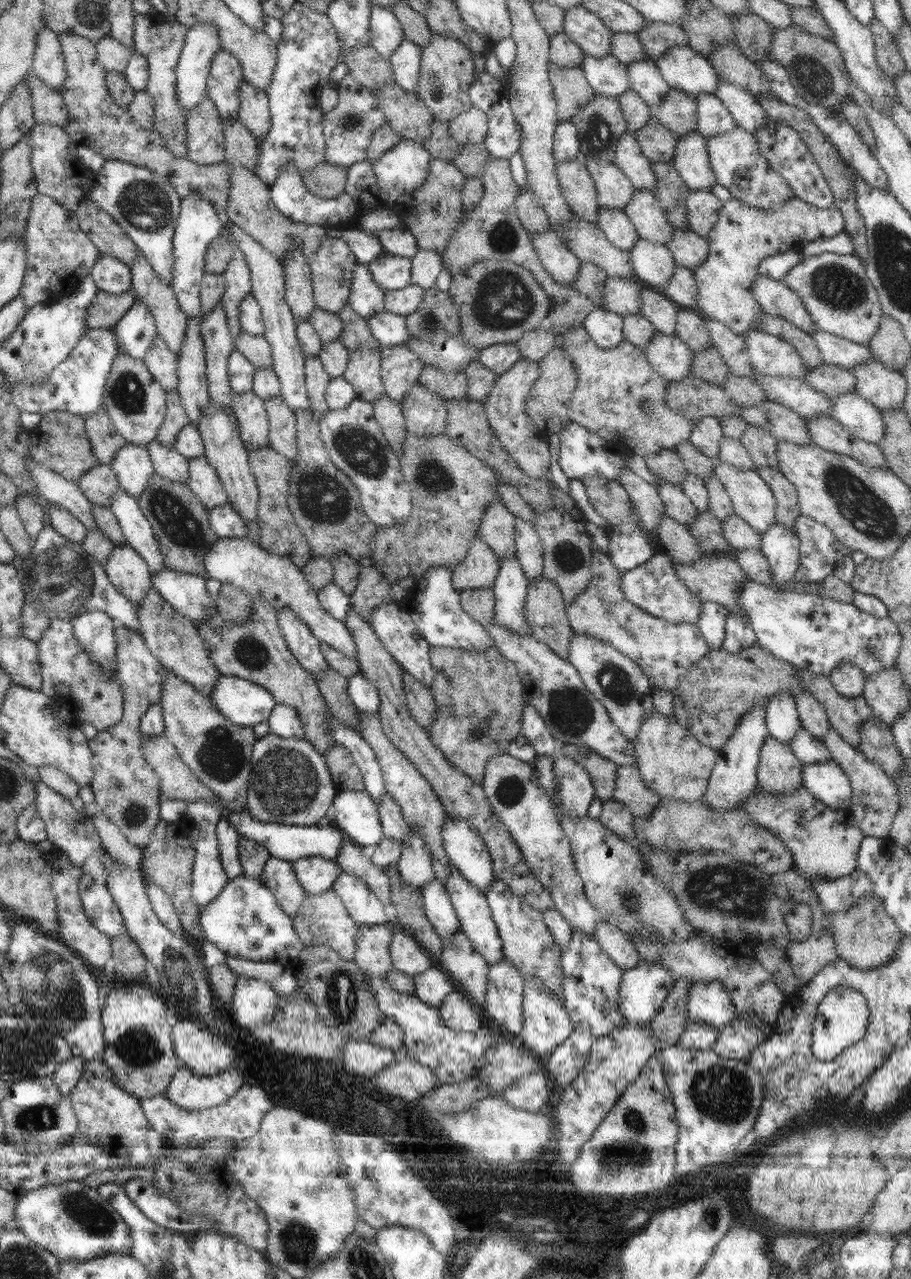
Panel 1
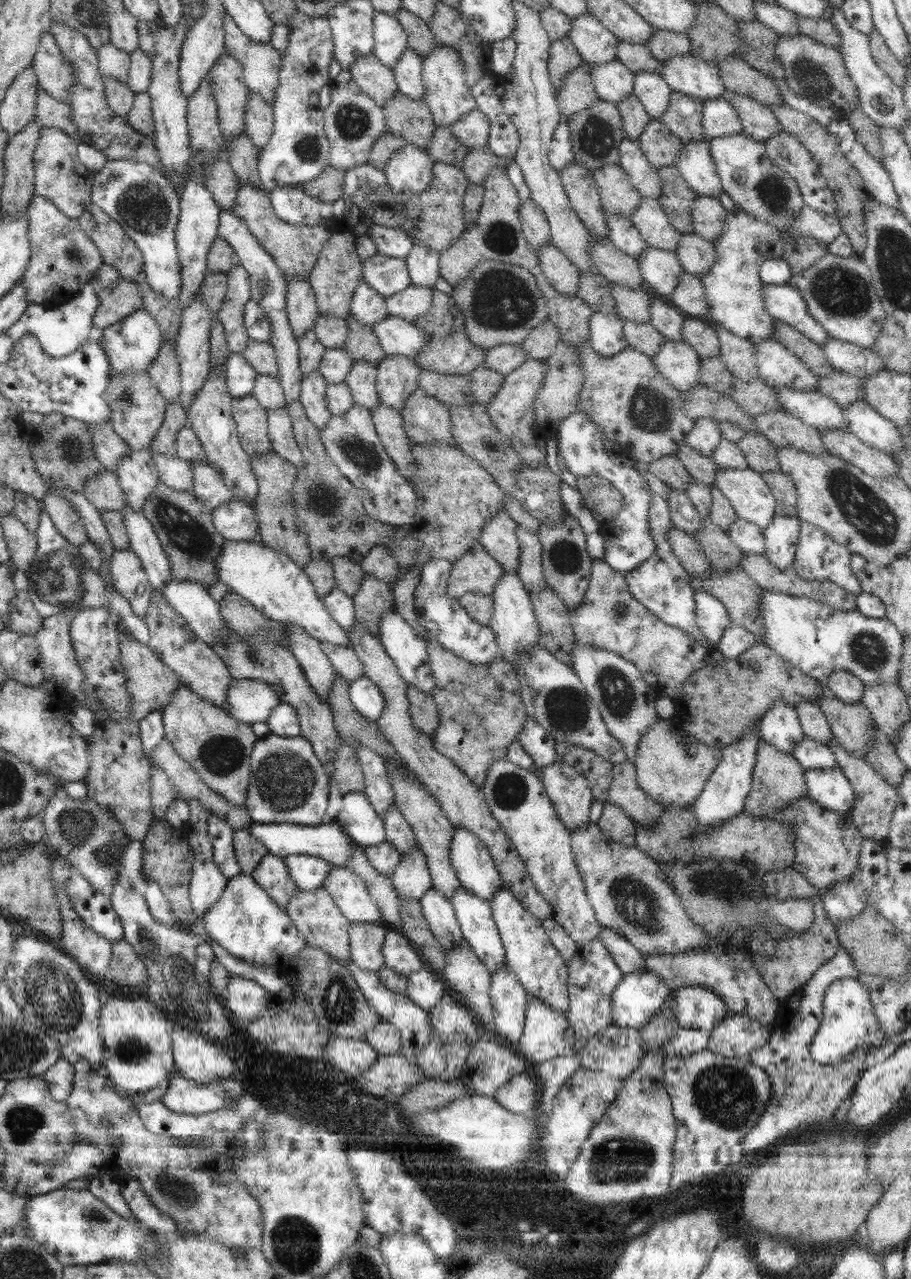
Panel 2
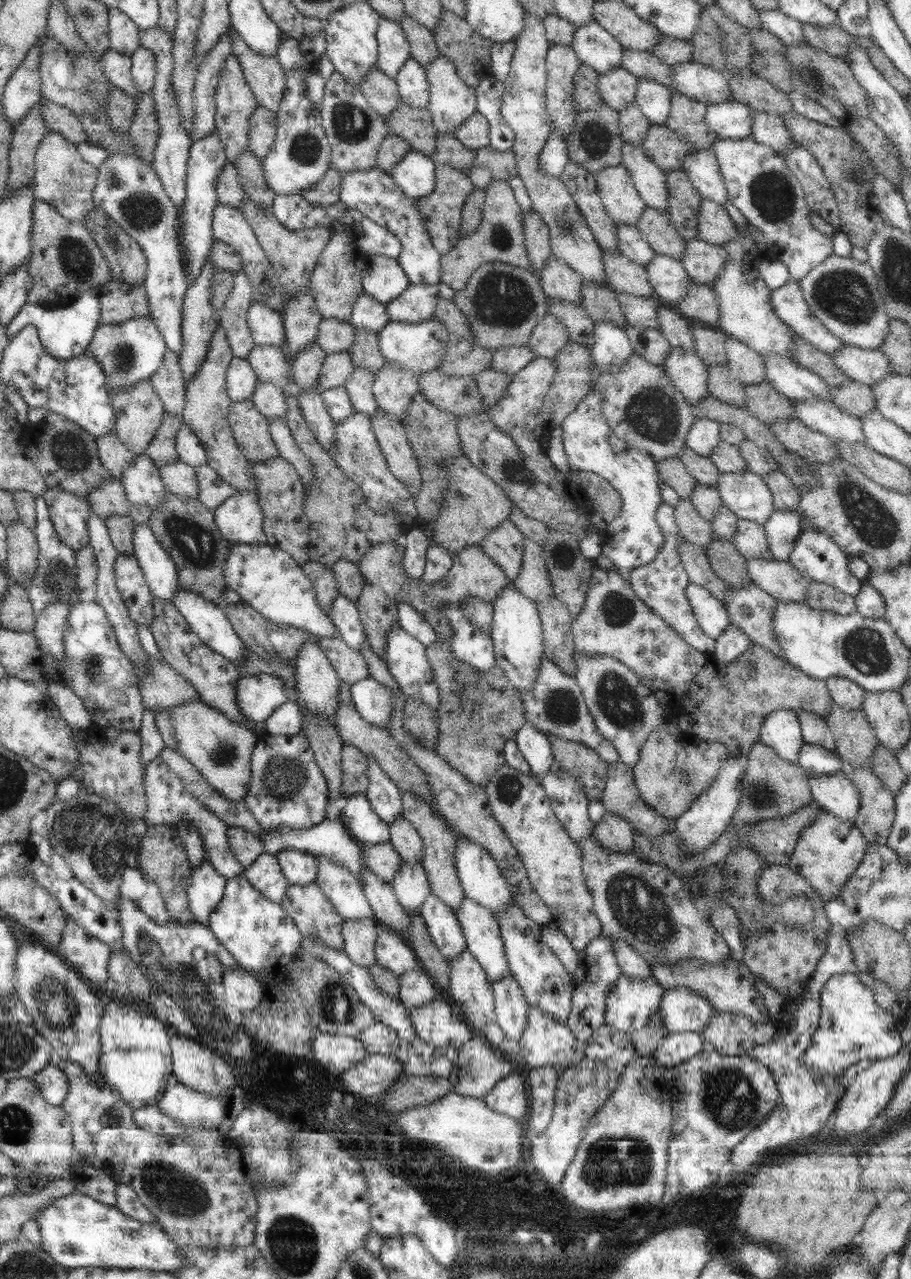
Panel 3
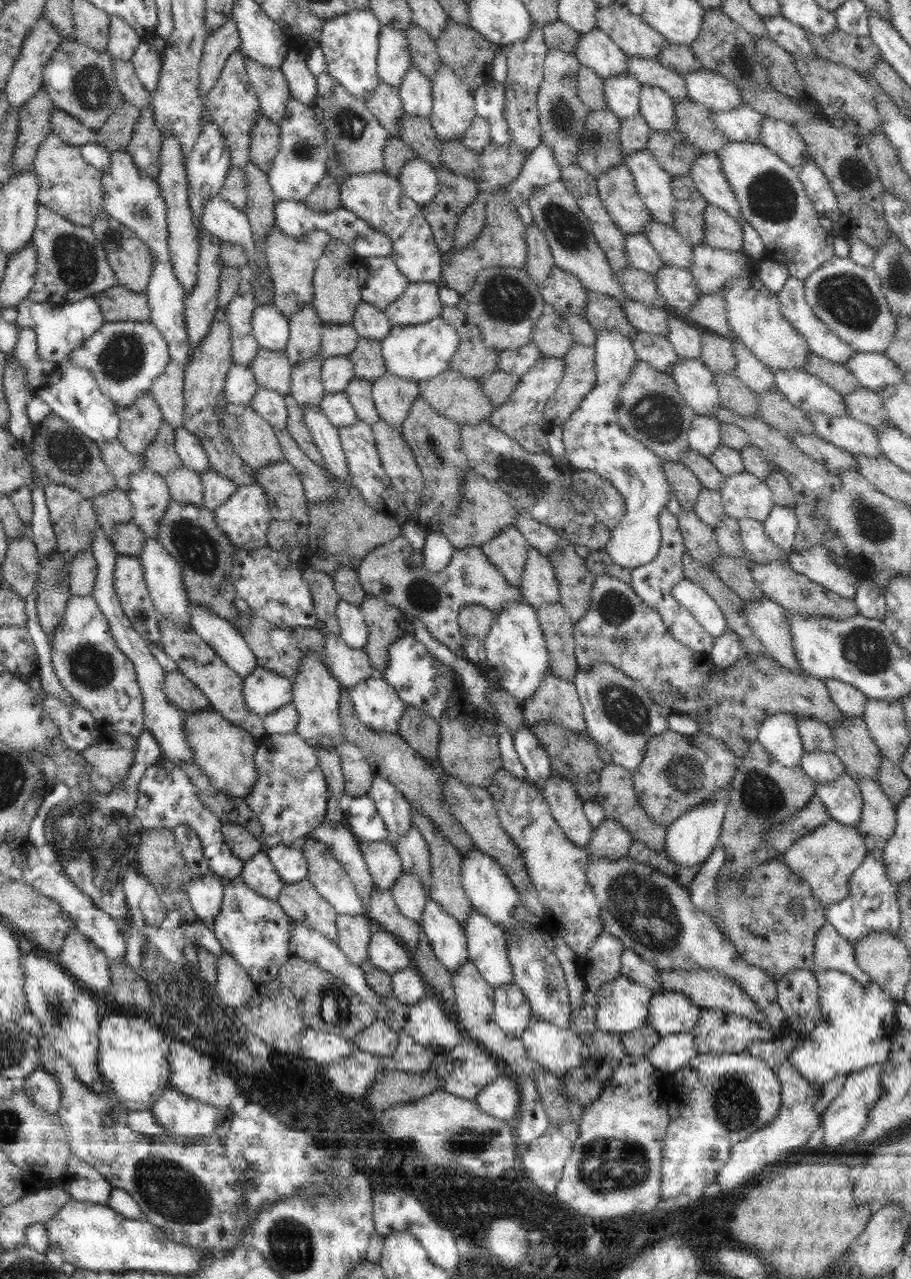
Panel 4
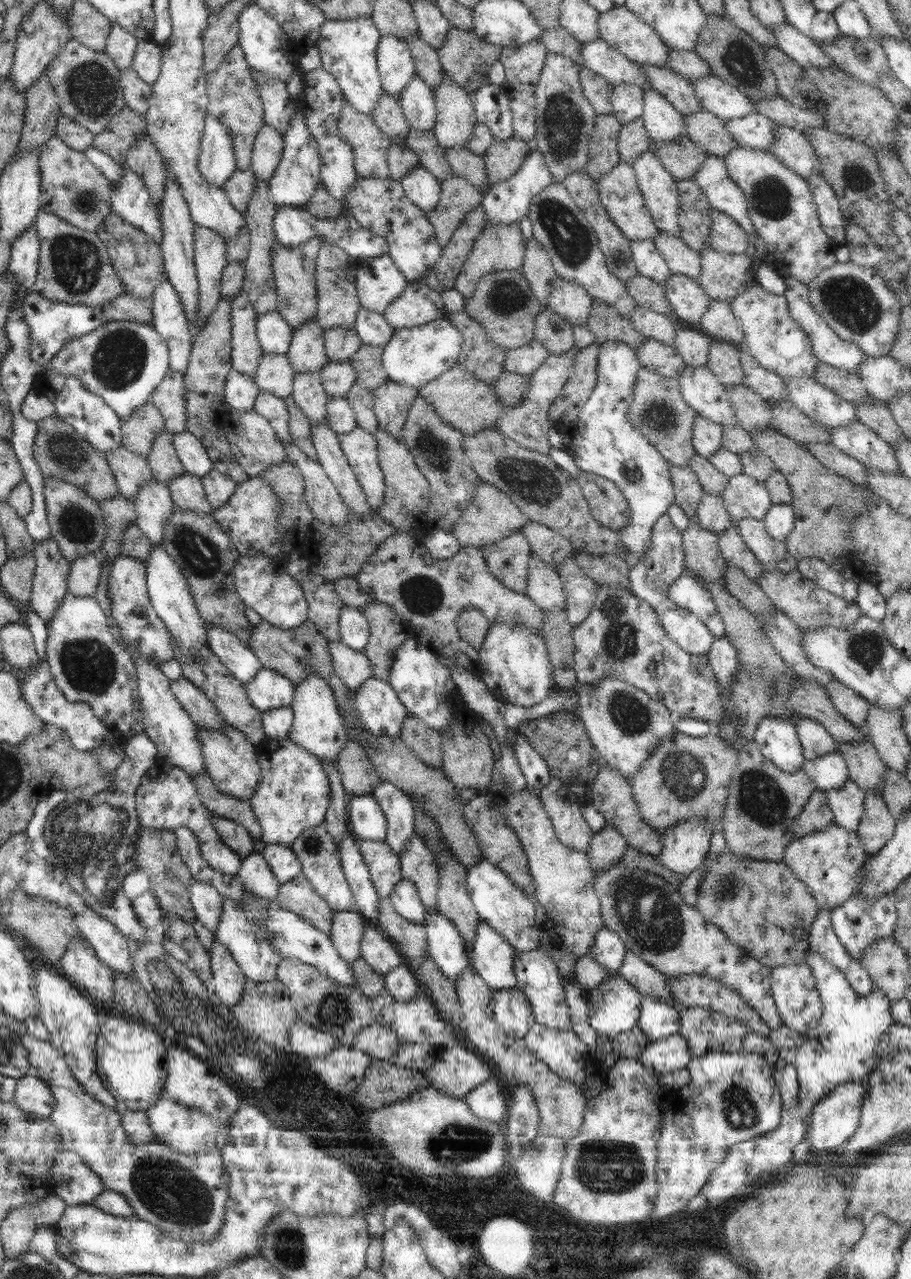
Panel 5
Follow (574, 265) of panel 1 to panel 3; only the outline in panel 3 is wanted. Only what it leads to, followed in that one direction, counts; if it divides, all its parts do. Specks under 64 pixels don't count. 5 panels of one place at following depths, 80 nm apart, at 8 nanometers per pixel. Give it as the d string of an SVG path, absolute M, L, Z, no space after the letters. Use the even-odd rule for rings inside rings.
M553 254L544 263L539 282L548 301L565 300L574 304L581 304L581 290L584 283L582 276L568 265L564 265L564 262L554 259Z

